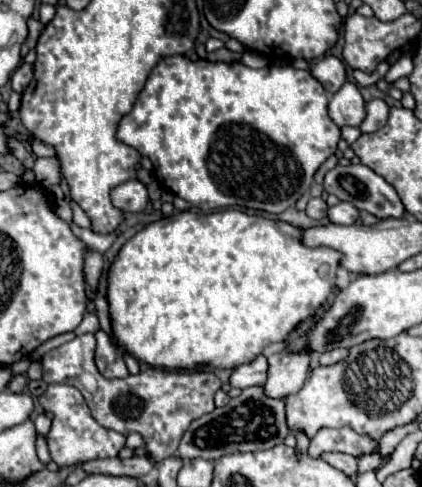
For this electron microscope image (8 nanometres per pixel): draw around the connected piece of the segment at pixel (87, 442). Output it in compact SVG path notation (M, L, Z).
M49 384L47 390L39 396L39 402L43 406L43 410L53 414L53 426L49 432L49 452L51 452L51 460L59 466L75 466L79 462L87 462L87 460L103 460L103 458L113 458L119 454L119 450L125 446L125 436L103 428L101 424L97 424L93 420L93 416L89 414L89 408L81 396L81 392L69 384Z

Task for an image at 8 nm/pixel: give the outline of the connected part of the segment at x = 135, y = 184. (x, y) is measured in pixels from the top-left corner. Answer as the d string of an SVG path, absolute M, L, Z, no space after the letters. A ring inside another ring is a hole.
M129 180L125 184L119 184L111 192L113 204L125 212L143 212L149 198L147 198L147 188L139 180Z

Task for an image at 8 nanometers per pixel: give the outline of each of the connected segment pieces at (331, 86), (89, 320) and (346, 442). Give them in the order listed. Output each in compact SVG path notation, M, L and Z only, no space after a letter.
M325 56L309 68L311 76L325 88L327 96L333 96L345 82L345 66L335 56Z
M87 312L85 314L85 318L83 318L83 322L77 326L77 330L74 333L79 336L85 333L93 333L99 330L99 320L97 320L97 314L95 312Z
M349 426L321 428L309 446L309 456L319 458L323 452L345 452L351 456L363 456L375 452L379 442L367 434L357 434Z

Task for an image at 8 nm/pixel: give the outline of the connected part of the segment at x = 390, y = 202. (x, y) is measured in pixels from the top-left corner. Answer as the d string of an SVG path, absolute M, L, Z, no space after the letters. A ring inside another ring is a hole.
M337 164L333 170L329 170L325 174L323 188L329 194L335 194L339 200L353 202L353 206L357 206L359 210L371 212L371 214L375 214L381 220L385 220L385 218L403 218L405 216L405 206L399 200L399 196L393 190L393 186L389 186L389 182L385 182L379 174L375 174L365 164L349 164L349 166Z

